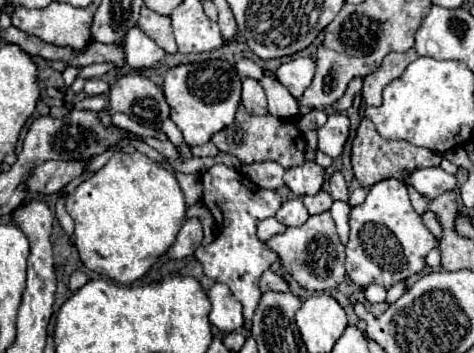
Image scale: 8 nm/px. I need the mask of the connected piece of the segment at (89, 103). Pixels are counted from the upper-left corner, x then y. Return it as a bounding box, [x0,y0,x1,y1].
[76,95,108,111]

